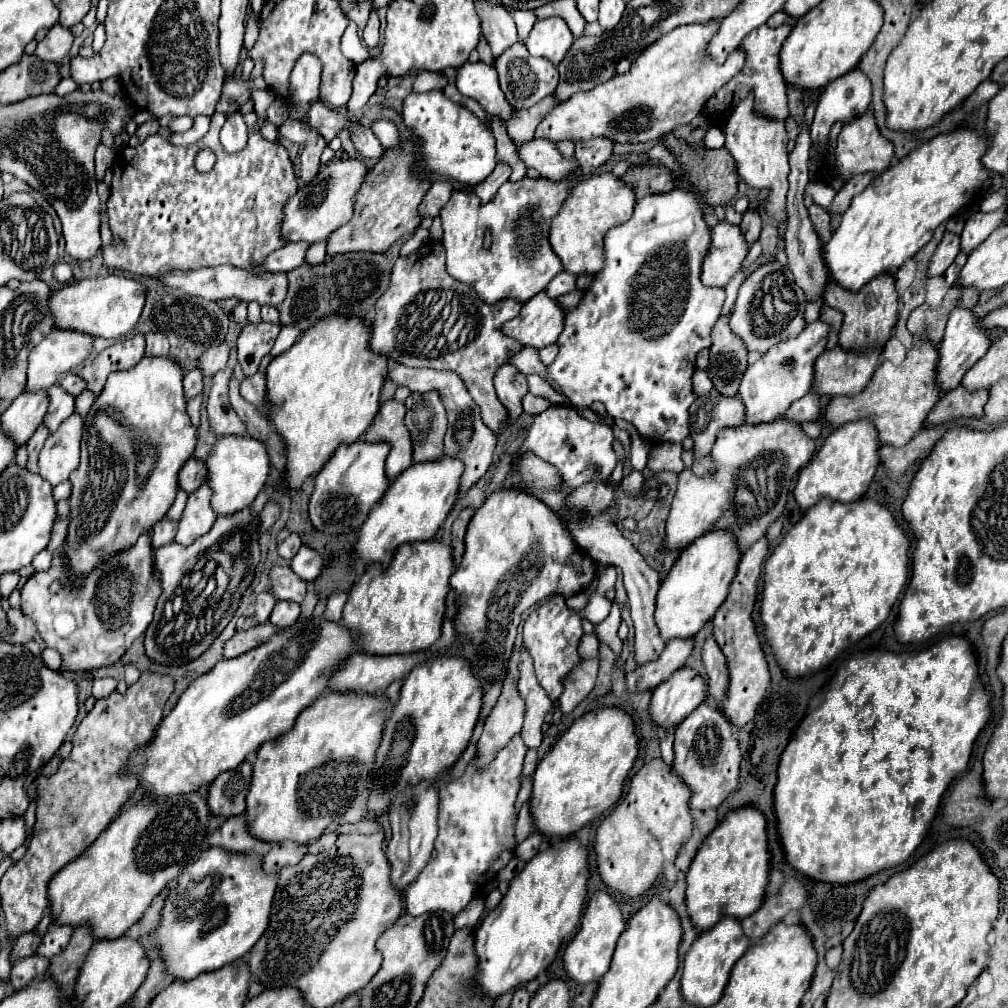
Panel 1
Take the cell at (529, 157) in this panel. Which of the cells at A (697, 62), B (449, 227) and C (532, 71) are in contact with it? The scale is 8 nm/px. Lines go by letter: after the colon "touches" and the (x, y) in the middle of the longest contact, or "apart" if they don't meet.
A: touches (545, 138)
B: touches (562, 177)
C: apart

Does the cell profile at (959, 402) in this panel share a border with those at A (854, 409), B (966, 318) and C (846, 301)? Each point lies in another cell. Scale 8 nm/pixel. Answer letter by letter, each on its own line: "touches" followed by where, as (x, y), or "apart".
A: touches (933, 409)
B: touches (952, 388)
C: apart

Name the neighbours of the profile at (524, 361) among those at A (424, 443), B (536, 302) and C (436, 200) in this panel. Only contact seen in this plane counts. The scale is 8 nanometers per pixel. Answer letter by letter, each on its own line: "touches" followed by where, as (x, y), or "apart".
A: apart
B: touches (531, 346)
C: apart

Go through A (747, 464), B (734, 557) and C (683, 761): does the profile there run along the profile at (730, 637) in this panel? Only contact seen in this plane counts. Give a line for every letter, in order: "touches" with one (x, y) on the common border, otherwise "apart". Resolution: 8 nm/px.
A: touches (753, 544)
B: touches (728, 587)
C: touches (728, 719)

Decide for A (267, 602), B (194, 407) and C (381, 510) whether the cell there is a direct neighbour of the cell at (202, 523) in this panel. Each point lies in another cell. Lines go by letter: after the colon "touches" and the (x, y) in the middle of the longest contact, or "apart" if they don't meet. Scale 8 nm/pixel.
A: apart
B: apart
C: apart

